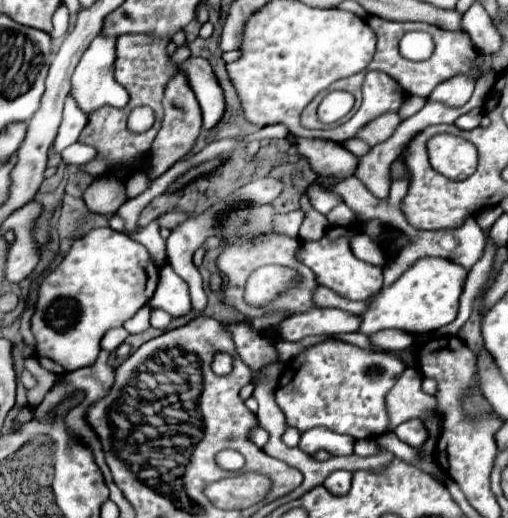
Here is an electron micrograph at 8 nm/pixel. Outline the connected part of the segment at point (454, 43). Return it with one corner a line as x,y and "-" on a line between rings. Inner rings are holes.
367,16
367,24
369,28
375,28
375,36
377,36
377,50
375,50
375,56
371,60
371,64
349,76
349,78
343,78
339,82
335,82
331,86
331,90
345,90
345,92
351,92
355,96
355,108
353,108
353,114
359,110
361,106
361,84
363,84
363,78
367,74
367,70
381,70
385,74
391,74
391,78
395,82
401,84
401,88
411,94
411,96
421,96
421,98
427,98
435,86
439,86
441,82
453,78
453,76
467,76
467,78
475,79
480,73
475,67
476,50
473,40
469,38
467,32
447,32
447,30
441,30
441,28
435,28
431,24
425,24
425,22
387,22
383,18
377,18
377,16
-
411,30
423,30
423,32
429,32
433,42
435,42
435,50
431,54
429,60
425,62
413,62
413,60
407,60
399,54
399,40
403,38
403,34
411,32

